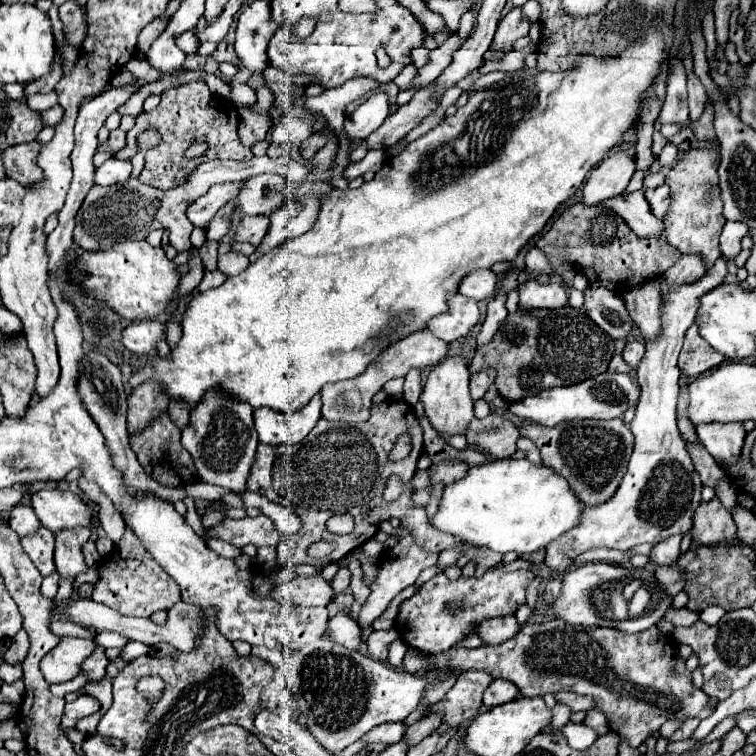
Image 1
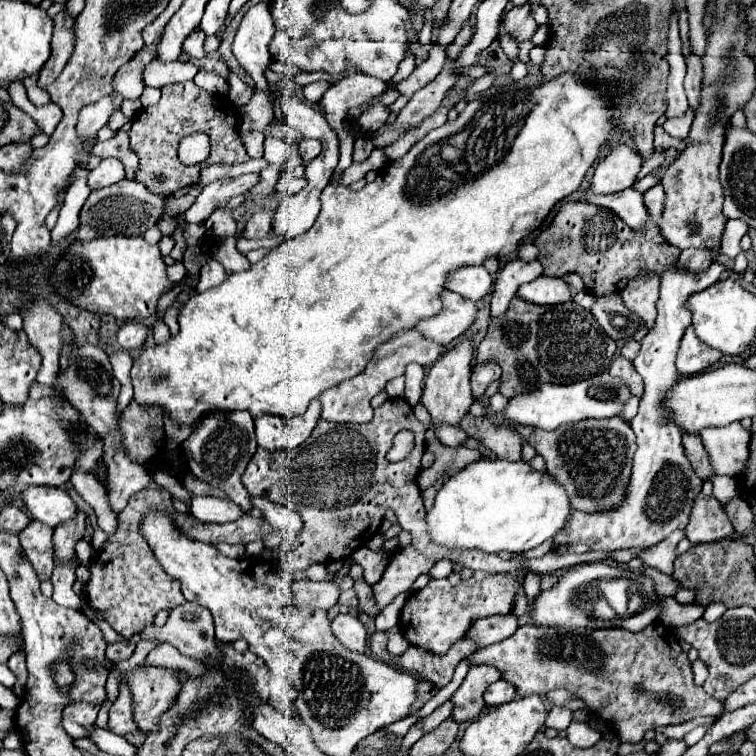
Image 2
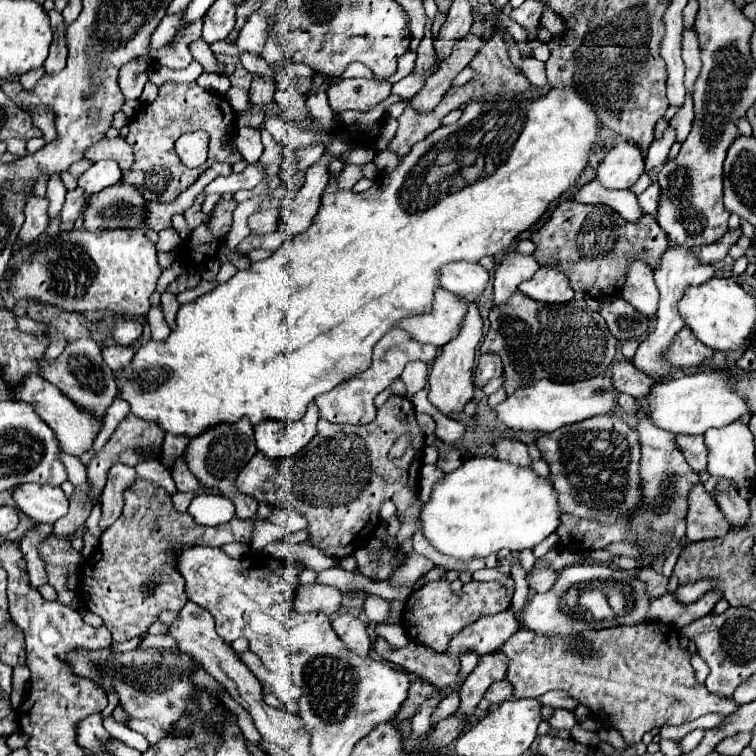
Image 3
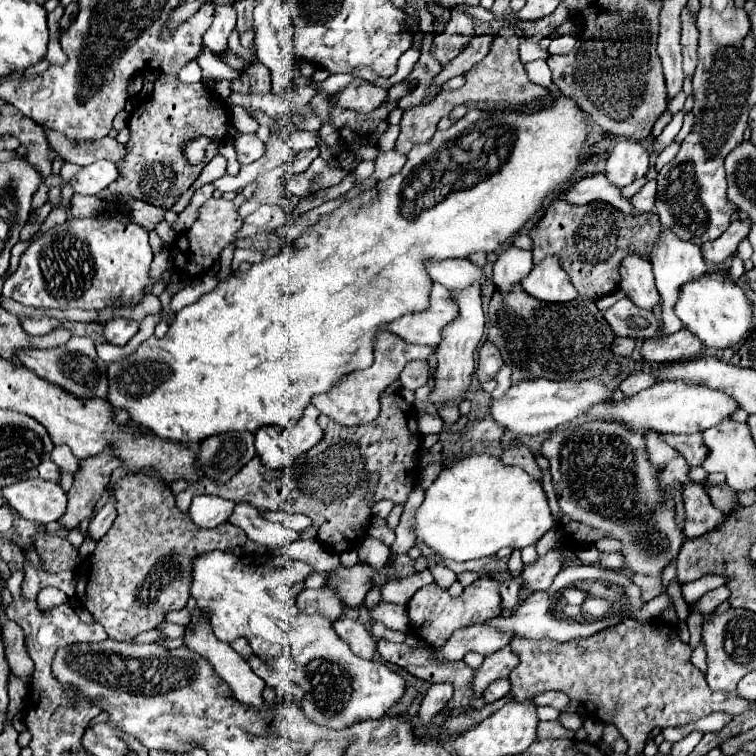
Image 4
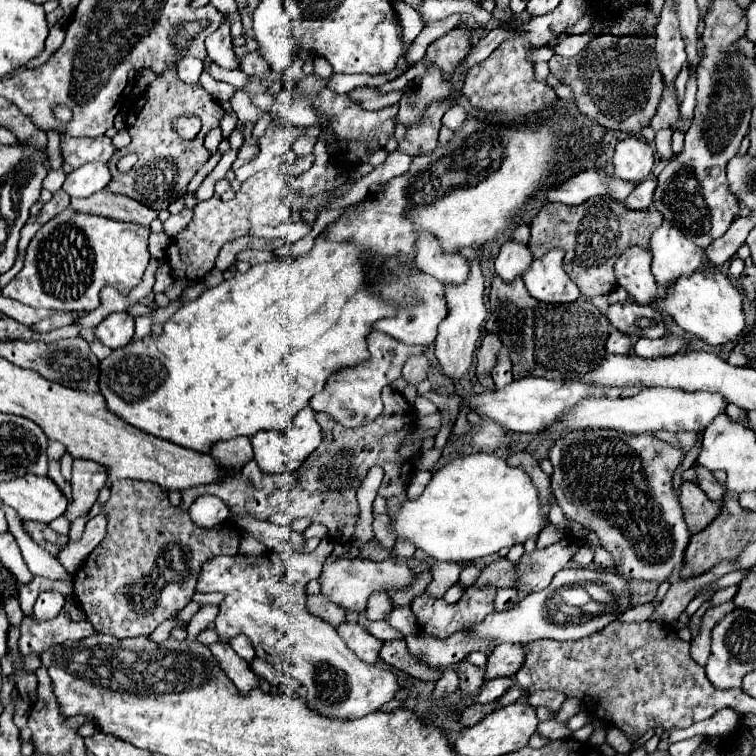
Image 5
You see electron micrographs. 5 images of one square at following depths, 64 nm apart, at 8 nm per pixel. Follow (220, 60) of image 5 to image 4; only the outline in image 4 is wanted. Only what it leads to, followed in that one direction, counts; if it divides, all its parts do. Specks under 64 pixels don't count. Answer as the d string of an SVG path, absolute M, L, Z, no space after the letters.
M220 4L214 8L214 18L210 28L204 34L204 44L214 52L214 54L224 54L226 52L226 40L230 32L236 26L236 10L232 4Z

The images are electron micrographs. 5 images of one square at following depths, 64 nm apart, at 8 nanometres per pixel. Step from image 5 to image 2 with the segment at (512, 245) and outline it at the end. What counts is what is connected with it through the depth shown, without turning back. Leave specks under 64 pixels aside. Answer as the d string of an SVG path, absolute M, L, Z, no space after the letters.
M512 260L504 264L494 282L494 294L490 302L490 318L500 318L510 306L510 300L516 296L516 290L524 282L532 282L534 278L542 276L542 264L540 262L524 262L524 260Z

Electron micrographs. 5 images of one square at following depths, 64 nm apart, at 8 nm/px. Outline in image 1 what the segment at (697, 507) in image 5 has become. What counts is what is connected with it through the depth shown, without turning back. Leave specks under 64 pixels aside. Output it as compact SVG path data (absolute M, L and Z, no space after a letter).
M712 498L710 502L702 502L696 508L690 534L694 538L694 544L716 546L736 540L736 524L722 502L718 498Z

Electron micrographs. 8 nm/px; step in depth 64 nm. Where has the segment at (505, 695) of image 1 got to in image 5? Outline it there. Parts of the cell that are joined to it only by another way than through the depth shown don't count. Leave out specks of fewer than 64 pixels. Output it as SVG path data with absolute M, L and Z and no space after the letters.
M496 678L496 680L490 680L490 682L482 684L480 694L474 698L474 702L480 702L480 704L494 702L494 700L498 700L510 686L512 686L512 678Z

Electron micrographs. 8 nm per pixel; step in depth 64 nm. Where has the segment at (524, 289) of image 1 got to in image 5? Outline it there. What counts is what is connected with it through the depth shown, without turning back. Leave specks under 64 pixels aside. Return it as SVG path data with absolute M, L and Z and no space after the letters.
M554 248L530 264L522 280L532 298L552 304L566 304L578 298L578 286L564 272L562 258L564 250Z

